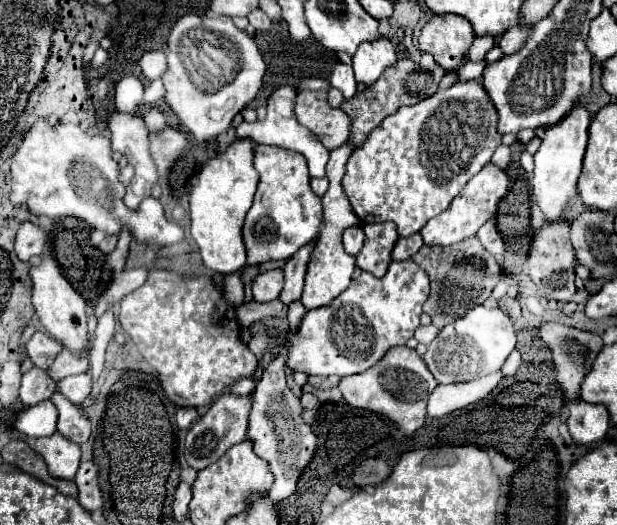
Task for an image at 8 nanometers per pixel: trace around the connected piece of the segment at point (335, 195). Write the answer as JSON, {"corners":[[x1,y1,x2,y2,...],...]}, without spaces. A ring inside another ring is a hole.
{"corners":[[347,141,341,147,331,151,331,159,327,163,329,189,321,199,323,201,325,223,321,227,321,233,319,233,319,239,317,239,317,245,313,249,313,255,311,255,309,267,307,267,307,275,305,275,305,289,303,289,303,297,301,297,301,303,305,305,305,309,315,309,319,305,327,305,337,295,341,295,349,287,351,275,355,271,355,257,349,255,343,249,343,243,341,243,343,229,351,227,353,223,359,223,359,217,351,209,351,203,349,203,349,199,347,199,347,195,343,193,343,187,341,187,341,177,345,175,345,163,347,163,351,153,353,153,353,143]]}

